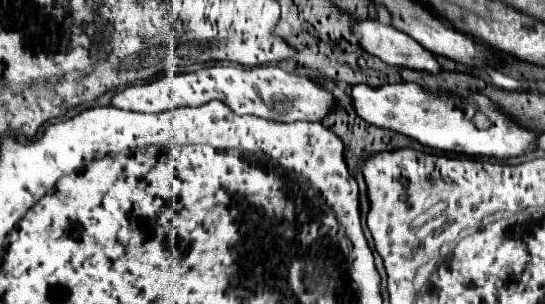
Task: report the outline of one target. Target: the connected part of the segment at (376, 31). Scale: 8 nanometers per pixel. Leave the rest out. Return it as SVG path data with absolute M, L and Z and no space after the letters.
M363 20L359 24L359 32L361 46L387 64L429 70L433 74L441 70L435 56L427 48L415 42L409 34L393 28L391 24L383 24L379 20Z

